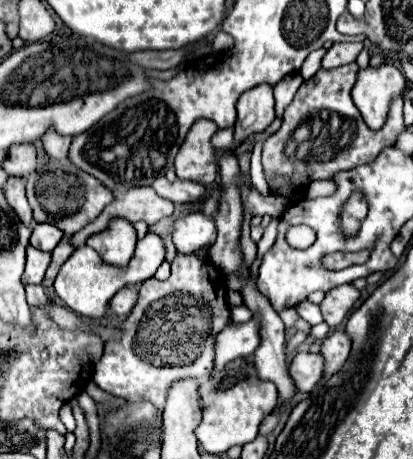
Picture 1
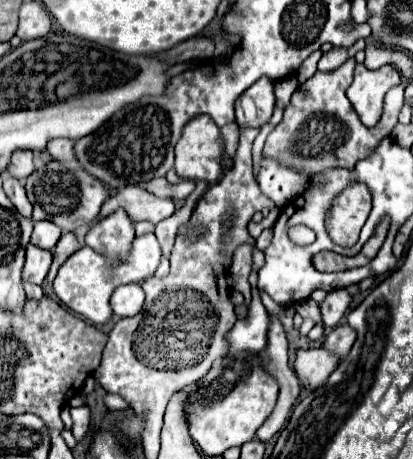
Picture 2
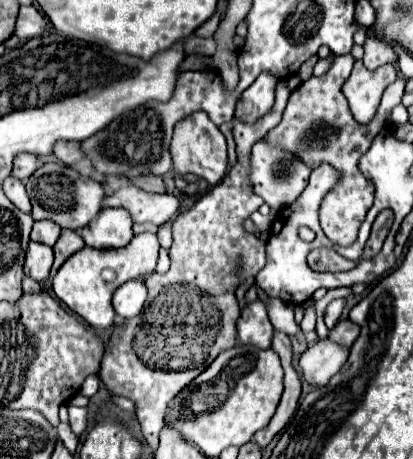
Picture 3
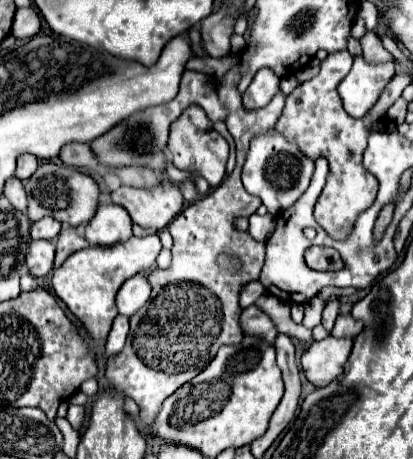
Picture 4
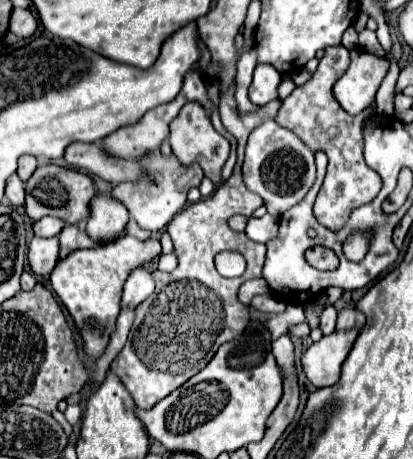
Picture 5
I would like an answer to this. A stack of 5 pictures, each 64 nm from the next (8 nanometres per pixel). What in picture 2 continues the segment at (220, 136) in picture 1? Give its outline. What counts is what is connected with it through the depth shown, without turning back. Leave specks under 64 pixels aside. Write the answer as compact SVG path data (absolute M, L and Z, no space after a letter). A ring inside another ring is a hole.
M230 123L224 125L224 128L220 128L220 134L222 134L222 140L224 140L224 151L226 155L233 159L236 153L239 142L239 127L236 123Z

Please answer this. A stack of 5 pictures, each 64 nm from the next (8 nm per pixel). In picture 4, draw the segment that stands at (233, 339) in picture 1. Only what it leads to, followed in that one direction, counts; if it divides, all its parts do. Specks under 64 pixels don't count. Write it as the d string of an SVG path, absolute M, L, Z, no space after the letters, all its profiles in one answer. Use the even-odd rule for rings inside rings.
M248 306L242 316L240 316L240 326L244 328L244 336L264 336L264 340L268 340L270 344L274 342L274 338L278 336L278 330L274 326L274 322L270 320L270 316L266 316L260 308L256 306Z

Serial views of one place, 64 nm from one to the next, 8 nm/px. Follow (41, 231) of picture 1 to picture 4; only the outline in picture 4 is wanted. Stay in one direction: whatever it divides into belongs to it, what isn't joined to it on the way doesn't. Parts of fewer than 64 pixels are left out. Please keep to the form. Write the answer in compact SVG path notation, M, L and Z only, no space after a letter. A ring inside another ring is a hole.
M44 218L44 220L38 220L38 222L32 222L32 230L30 230L30 236L32 240L56 240L58 234L60 234L60 222L52 220L52 218Z

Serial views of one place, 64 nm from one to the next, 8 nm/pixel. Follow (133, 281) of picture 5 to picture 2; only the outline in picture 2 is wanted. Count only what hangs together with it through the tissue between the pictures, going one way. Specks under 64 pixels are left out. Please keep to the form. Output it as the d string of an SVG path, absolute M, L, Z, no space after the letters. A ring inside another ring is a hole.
M128 284L116 288L110 300L114 314L118 314L120 318L134 316L136 312L140 312L142 304L144 304L144 290L140 288L140 284Z

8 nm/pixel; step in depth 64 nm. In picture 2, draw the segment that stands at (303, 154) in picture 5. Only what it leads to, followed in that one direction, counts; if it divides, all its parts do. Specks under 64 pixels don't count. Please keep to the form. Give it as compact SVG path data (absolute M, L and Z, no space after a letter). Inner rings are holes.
M262 158L258 186L278 206L284 206L284 204L290 204L294 198L298 198L306 190L308 178L290 168L280 166L274 160Z

